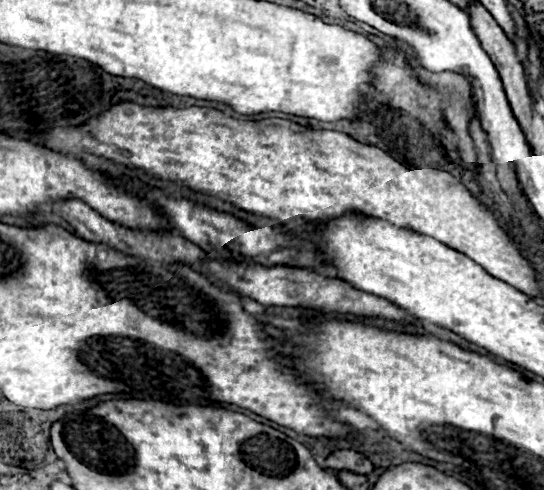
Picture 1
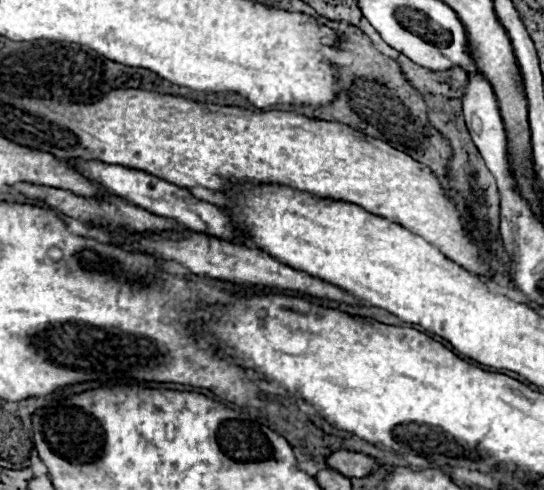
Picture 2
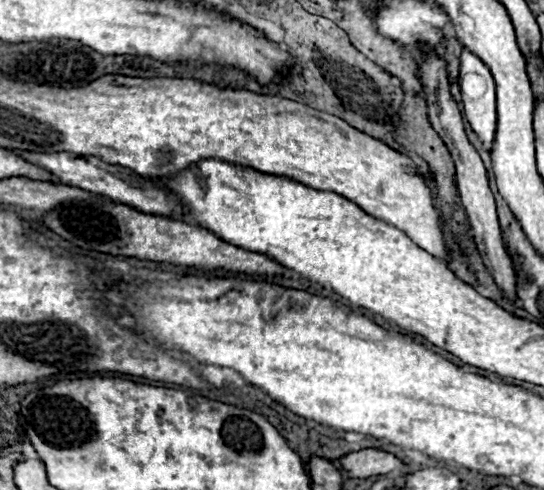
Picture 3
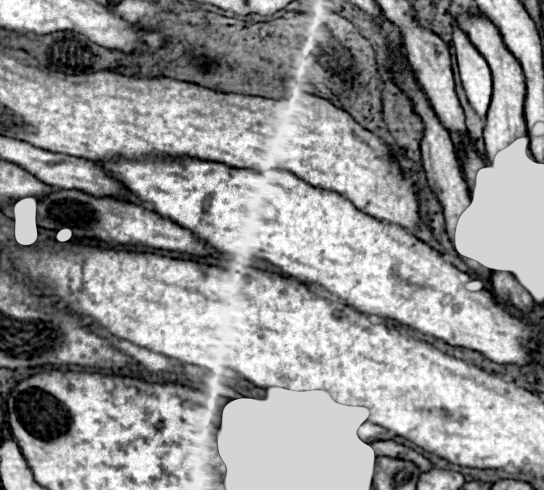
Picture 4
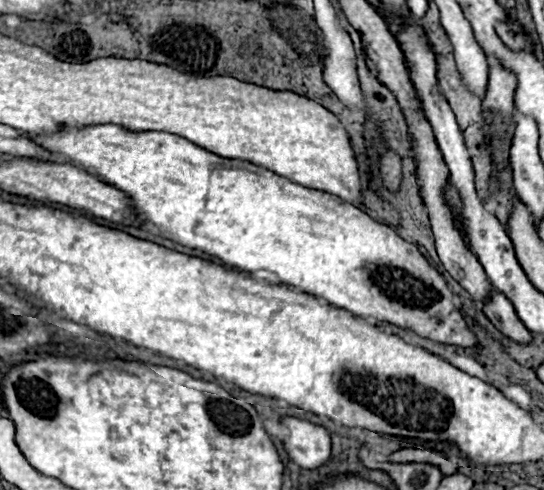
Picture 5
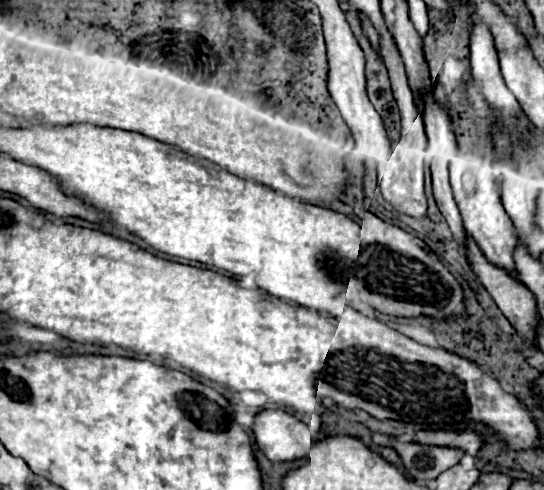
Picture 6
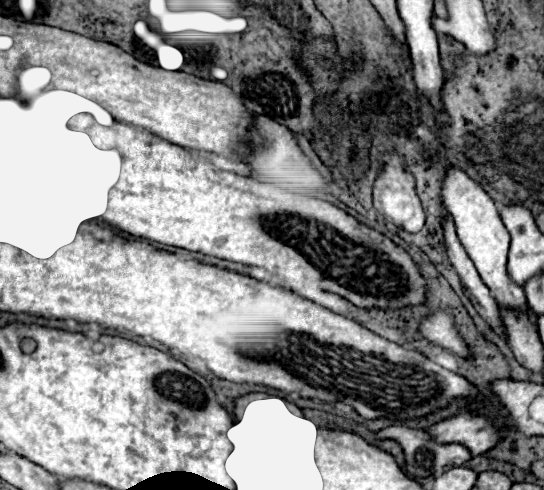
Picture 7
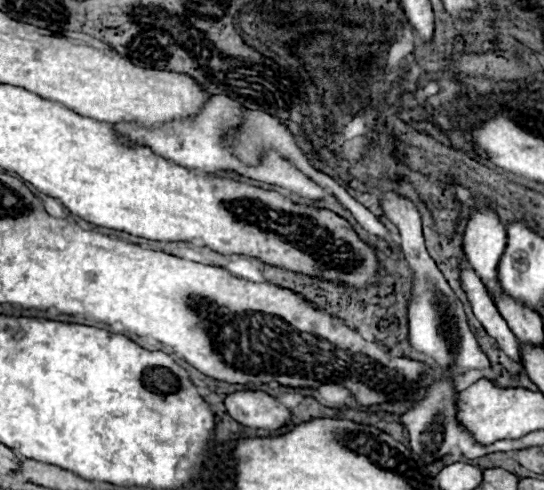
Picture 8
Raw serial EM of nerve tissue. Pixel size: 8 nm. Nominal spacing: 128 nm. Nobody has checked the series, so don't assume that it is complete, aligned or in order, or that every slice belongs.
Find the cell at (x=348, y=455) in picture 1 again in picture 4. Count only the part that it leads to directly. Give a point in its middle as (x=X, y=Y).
(x=379, y=449)

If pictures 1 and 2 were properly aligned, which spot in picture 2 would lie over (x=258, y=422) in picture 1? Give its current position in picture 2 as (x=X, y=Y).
(x=246, y=418)

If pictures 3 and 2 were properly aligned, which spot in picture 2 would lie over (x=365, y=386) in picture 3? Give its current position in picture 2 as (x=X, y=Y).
(x=366, y=386)

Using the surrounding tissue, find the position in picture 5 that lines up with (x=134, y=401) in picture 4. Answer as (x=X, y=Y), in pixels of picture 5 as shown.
(x=146, y=400)

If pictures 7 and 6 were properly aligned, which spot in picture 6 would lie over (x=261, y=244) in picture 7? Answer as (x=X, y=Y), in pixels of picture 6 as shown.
(x=264, y=255)

